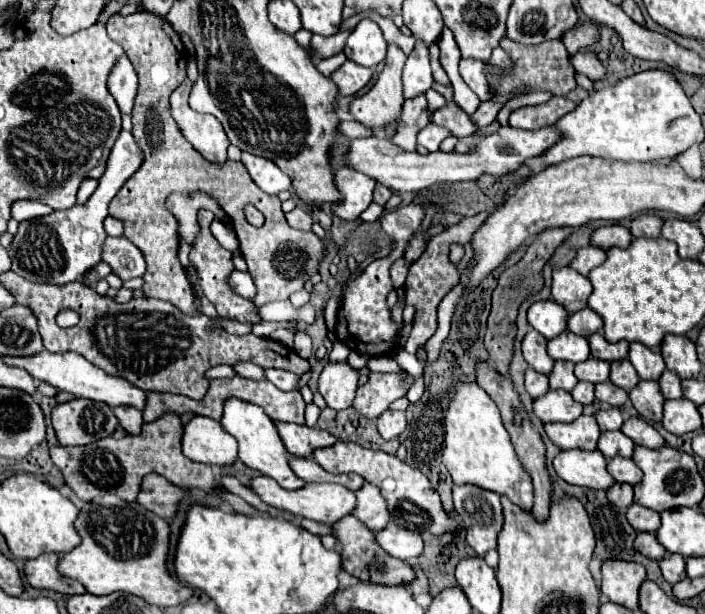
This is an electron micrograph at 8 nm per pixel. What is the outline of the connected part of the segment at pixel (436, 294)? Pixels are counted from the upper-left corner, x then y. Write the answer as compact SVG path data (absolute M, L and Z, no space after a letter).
M481 211L471 217L463 217L459 223L445 227L441 233L433 235L427 243L425 253L409 267L409 275L405 281L405 295L407 295L407 305L415 307L415 317L413 317L413 331L404 345L404 350L410 354L416 354L419 345L425 345L425 341L435 333L437 329L437 305L439 301L451 291L453 283L457 283L457 265L451 263L449 259L449 249L453 243L457 245L467 245L475 229L487 219L487 211Z

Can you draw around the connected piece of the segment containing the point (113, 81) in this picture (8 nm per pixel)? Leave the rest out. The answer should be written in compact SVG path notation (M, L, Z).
M121 57L109 75L109 93L115 97L121 113L131 113L137 93L137 73L127 57Z

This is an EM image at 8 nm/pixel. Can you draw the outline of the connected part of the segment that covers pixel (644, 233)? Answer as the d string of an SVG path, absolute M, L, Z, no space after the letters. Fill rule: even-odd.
M639 215L631 221L633 237L659 237L663 219L657 215Z

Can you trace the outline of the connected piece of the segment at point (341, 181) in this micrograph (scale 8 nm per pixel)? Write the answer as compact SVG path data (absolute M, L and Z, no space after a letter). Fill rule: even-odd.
M341 167L335 173L335 187L343 199L331 203L331 211L341 219L357 219L373 201L375 179L349 167Z

